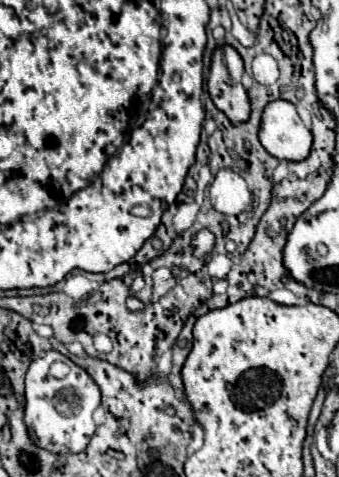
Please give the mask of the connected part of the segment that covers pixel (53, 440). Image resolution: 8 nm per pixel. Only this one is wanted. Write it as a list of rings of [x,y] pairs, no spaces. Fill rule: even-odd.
[[[47,352],[45,356],[31,362],[25,374],[25,426],[29,438],[39,446],[53,454],[59,454],[59,448],[67,448],[69,452],[81,452],[91,436],[95,434],[95,422],[91,418],[93,410],[101,404],[101,392],[93,378],[73,364],[61,352]],[[53,362],[65,362],[69,366],[69,374],[59,380],[49,374],[49,366]]]

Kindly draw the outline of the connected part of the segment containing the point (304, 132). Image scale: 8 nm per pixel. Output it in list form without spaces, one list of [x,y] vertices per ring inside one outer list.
[[[275,100],[265,106],[259,140],[271,156],[289,162],[305,160],[313,144],[311,130],[287,100]]]

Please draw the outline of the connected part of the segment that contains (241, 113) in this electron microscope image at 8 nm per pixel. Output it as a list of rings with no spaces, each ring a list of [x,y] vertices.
[[[217,48],[211,62],[209,94],[213,104],[233,122],[241,124],[249,120],[249,96],[241,84],[243,60],[235,48]]]

